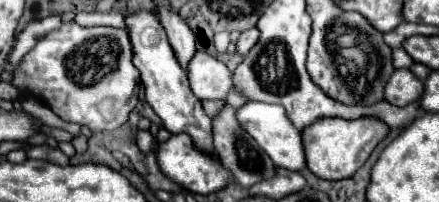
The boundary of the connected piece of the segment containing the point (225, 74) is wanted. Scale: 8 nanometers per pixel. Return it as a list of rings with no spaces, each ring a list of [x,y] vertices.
[[[198,51],[188,65],[190,89],[194,95],[210,95],[206,99],[222,99],[232,89],[232,71],[210,53]]]

